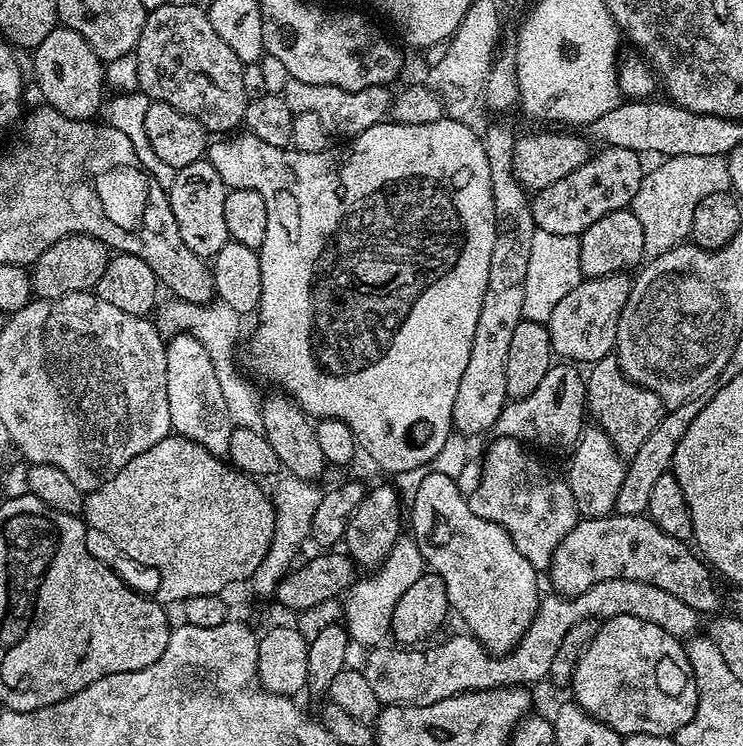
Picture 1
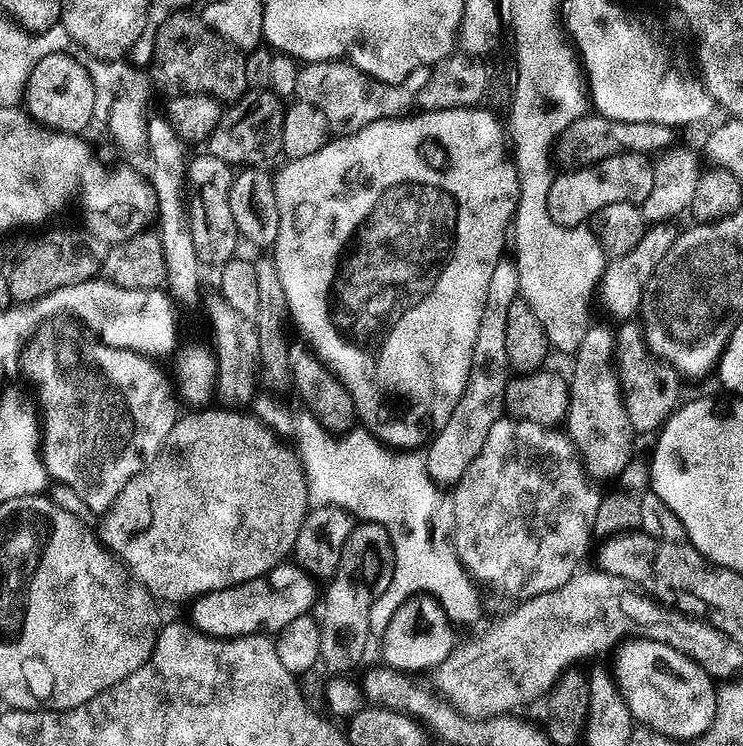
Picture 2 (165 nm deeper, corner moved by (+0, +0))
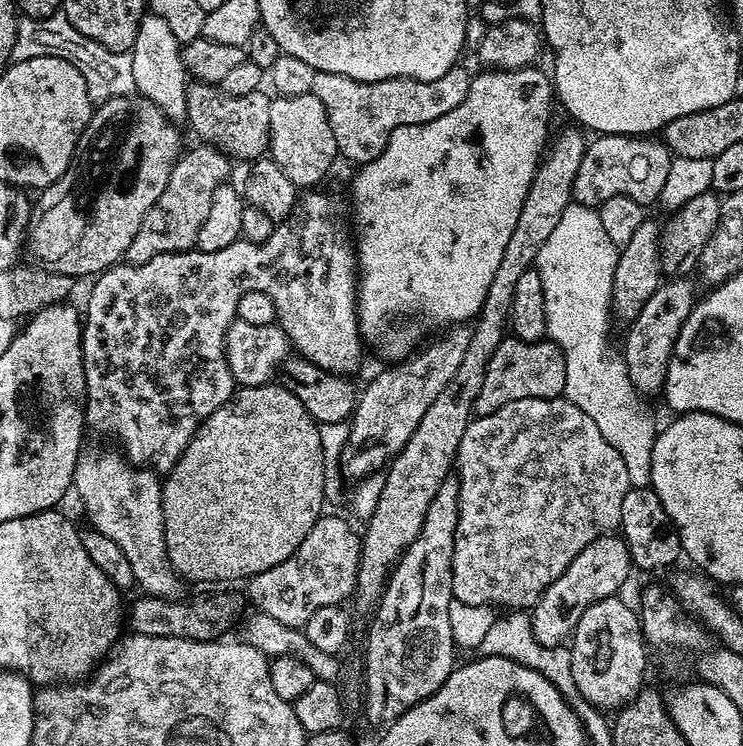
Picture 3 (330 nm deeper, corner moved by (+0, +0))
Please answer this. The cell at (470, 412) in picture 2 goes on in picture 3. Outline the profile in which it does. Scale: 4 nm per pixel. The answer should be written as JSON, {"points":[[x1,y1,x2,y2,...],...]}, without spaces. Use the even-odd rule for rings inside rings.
{"points":[[449,478,438,486,430,510,426,510,426,522,418,530,418,538,400,555,380,603,371,613,372,625,368,628,368,645,364,648,364,684,362,683,362,712,368,715,372,724,387,726,410,710,427,696,434,695,450,678,452,669,457,667,458,649,450,630,450,606,452,599,452,559,460,509,460,486,455,479]]}

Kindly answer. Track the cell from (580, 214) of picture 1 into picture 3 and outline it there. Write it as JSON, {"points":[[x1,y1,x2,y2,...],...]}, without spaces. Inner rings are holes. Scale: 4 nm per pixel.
{"points":[[597,135,582,154,582,166,574,178,573,201,596,210,610,198,634,198,645,206,655,205,666,183,673,155,667,144,656,138]]}

